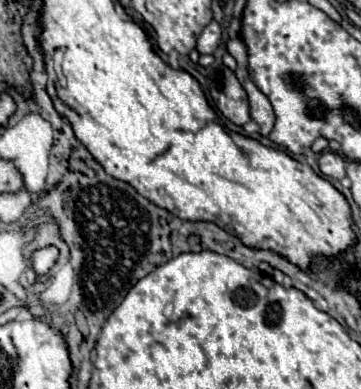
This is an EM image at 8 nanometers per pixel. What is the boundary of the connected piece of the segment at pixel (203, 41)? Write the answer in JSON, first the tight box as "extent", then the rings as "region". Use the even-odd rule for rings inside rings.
{"extent":[196,21,222,55],"region":[[[210,21],[210,23],[204,27],[204,31],[200,33],[200,37],[198,37],[198,45],[196,45],[198,53],[202,53],[202,55],[214,53],[214,51],[218,49],[220,35],[222,35],[220,25],[218,25],[216,21]]]}

